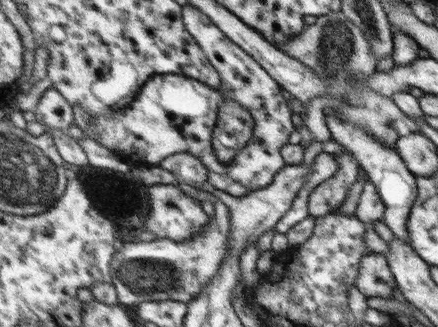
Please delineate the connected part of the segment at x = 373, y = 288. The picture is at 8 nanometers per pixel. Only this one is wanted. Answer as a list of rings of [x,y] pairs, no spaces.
[[[370,253],[362,258],[355,286],[368,299],[374,296],[392,299],[397,282],[387,258],[380,253]]]

